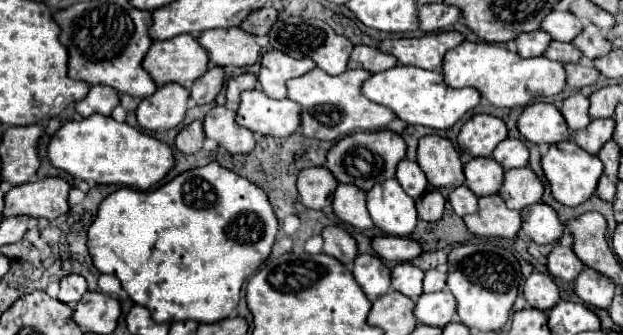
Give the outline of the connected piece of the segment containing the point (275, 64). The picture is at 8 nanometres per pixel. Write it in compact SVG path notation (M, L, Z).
M278 50L266 52L260 64L262 64L262 70L258 74L258 82L260 82L260 88L270 98L286 98L286 82L290 78L298 78L316 68L314 60L310 58L296 60Z

